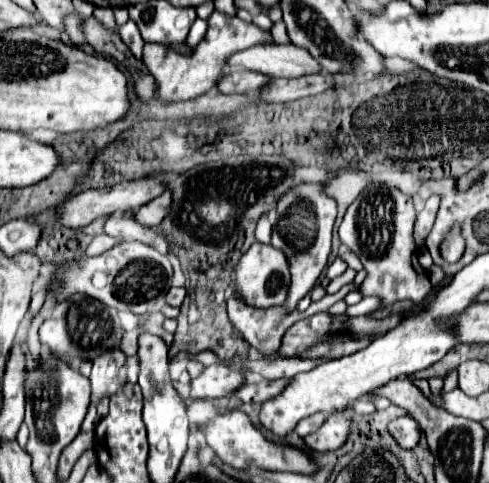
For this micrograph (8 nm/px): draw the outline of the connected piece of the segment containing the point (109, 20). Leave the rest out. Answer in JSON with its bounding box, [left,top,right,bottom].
[94,8,116,30]

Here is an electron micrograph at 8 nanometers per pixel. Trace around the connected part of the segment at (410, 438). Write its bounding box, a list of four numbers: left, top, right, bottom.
[388,416,420,448]

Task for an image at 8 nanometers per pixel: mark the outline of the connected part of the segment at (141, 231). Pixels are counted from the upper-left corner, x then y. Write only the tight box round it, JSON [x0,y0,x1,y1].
[104,216,150,244]

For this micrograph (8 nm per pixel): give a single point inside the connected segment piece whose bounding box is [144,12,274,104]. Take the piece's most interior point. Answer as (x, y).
(178, 78)

